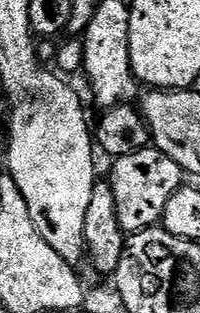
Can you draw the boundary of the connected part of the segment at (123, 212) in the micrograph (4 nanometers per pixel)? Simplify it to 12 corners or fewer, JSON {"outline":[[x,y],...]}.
{"outline":[[150,146],[116,157],[107,182],[122,230],[160,225],[179,162]]}

